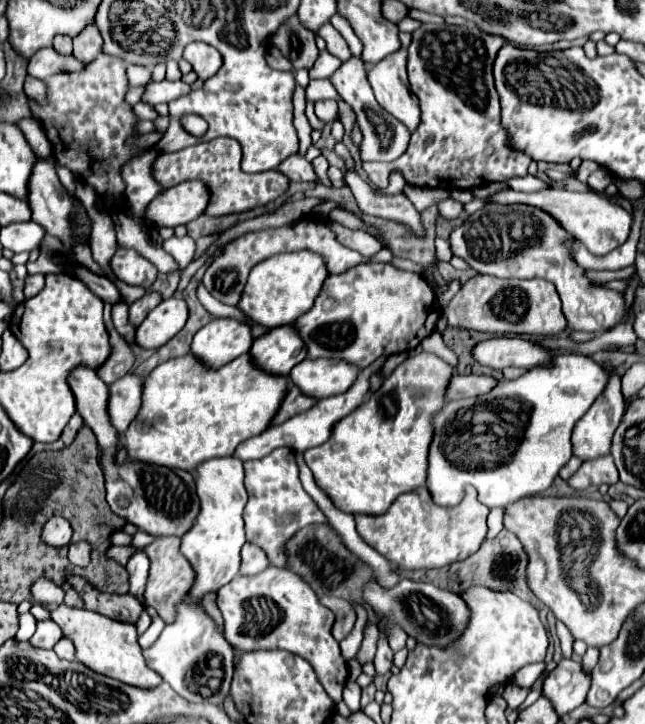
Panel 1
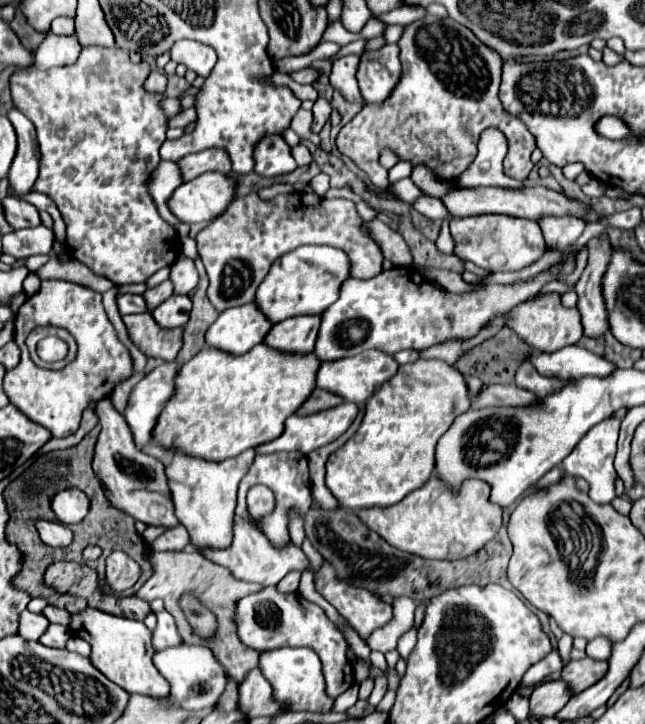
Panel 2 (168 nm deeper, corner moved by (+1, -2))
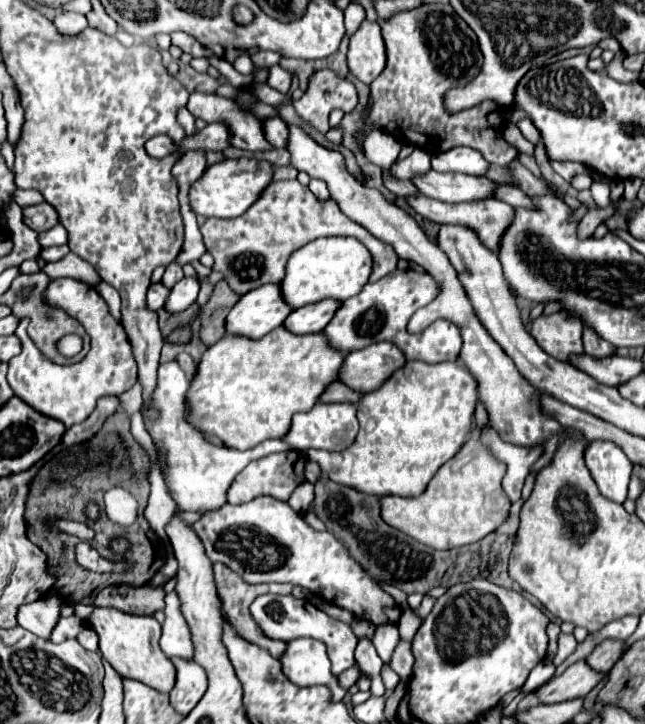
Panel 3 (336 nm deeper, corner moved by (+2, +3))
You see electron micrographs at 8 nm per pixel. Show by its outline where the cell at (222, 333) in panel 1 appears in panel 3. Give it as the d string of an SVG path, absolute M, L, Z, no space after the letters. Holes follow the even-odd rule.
M263 284L241 296L227 316L227 332L247 338L263 338L281 326L293 308L283 300L279 284Z

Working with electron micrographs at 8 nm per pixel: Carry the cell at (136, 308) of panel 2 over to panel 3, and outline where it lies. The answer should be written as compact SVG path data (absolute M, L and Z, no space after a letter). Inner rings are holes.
M161 282L151 284L149 292L147 292L147 306L151 310L159 310L161 306L165 306L165 298L169 296L169 288L165 288Z

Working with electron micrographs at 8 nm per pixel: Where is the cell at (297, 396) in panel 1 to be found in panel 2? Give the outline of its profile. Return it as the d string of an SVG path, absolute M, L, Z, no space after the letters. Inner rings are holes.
M314 389L312 395L302 403L302 407L296 411L298 415L312 415L312 413L318 413L318 411L324 411L324 409L330 409L330 407L336 407L340 405L344 399L334 395L334 393L328 393L324 389Z

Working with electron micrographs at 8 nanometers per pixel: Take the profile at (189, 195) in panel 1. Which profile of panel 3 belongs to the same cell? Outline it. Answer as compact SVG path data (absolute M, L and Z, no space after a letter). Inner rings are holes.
M225 158L205 170L205 174L191 186L189 198L197 214L235 218L241 216L261 196L261 192L273 182L273 164L255 158Z

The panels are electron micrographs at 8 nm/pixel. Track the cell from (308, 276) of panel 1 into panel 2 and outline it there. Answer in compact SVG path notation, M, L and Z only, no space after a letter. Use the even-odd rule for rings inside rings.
M326 245L298 247L272 263L266 279L256 291L254 303L262 313L266 313L270 323L280 323L296 315L320 315L338 299L338 289L340 283L348 277L348 269L350 263L346 253L340 249Z

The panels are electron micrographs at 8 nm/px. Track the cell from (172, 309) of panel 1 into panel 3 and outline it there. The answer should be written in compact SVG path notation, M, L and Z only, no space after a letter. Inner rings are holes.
M185 276L183 280L179 280L171 288L171 294L167 298L165 310L169 310L169 312L183 312L197 300L197 294L199 294L199 280L195 276L193 278Z

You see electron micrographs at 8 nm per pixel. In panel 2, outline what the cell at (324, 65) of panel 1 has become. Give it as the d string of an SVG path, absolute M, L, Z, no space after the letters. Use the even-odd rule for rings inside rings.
M308 67L308 69L302 69L302 71L296 71L292 73L292 79L296 83L304 83L304 85L312 85L314 81L320 79L320 71L314 69L314 67Z

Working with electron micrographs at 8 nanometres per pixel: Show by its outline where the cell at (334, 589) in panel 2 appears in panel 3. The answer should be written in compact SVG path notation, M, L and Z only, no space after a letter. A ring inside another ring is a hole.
M259 496L247 504L225 504L221 510L213 510L213 514L203 514L197 524L193 524L197 530L199 538L203 540L205 552L211 562L221 562L229 566L233 572L237 572L245 582L249 584L259 584L259 582L291 582L301 588L307 588L309 592L317 594L319 598L341 606L349 612L353 612L361 620L369 620L373 624L397 624L401 610L395 604L395 600L377 586L373 578L367 576L367 572L349 558L349 552L345 546L333 538L329 532L317 532L309 528L305 522L303 514L295 512L287 502L269 498L269 496Z

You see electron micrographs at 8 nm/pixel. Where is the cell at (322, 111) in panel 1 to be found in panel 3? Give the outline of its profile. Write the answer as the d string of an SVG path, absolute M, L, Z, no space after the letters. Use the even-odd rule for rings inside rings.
M325 68L309 76L307 90L293 106L303 120L311 122L321 132L327 132L331 110L341 108L343 112L351 112L357 106L357 90L353 82Z

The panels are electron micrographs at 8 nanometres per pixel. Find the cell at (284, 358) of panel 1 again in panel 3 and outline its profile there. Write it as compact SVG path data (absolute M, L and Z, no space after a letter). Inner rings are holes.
M321 300L315 304L307 304L289 314L289 318L285 320L285 328L293 334L323 332L337 308L341 308L341 300Z

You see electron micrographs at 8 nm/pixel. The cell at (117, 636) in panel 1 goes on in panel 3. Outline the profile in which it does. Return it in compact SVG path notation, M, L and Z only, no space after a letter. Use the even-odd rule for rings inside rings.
M95 608L87 626L99 636L99 652L125 678L145 682L161 692L171 692L175 686L175 666L159 648L161 624L153 616L133 616L115 608Z

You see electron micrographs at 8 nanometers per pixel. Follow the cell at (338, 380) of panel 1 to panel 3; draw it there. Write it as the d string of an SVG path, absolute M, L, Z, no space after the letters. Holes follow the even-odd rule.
M391 342L369 344L367 348L353 350L345 356L339 380L357 392L377 390L395 370L407 360L405 354Z

